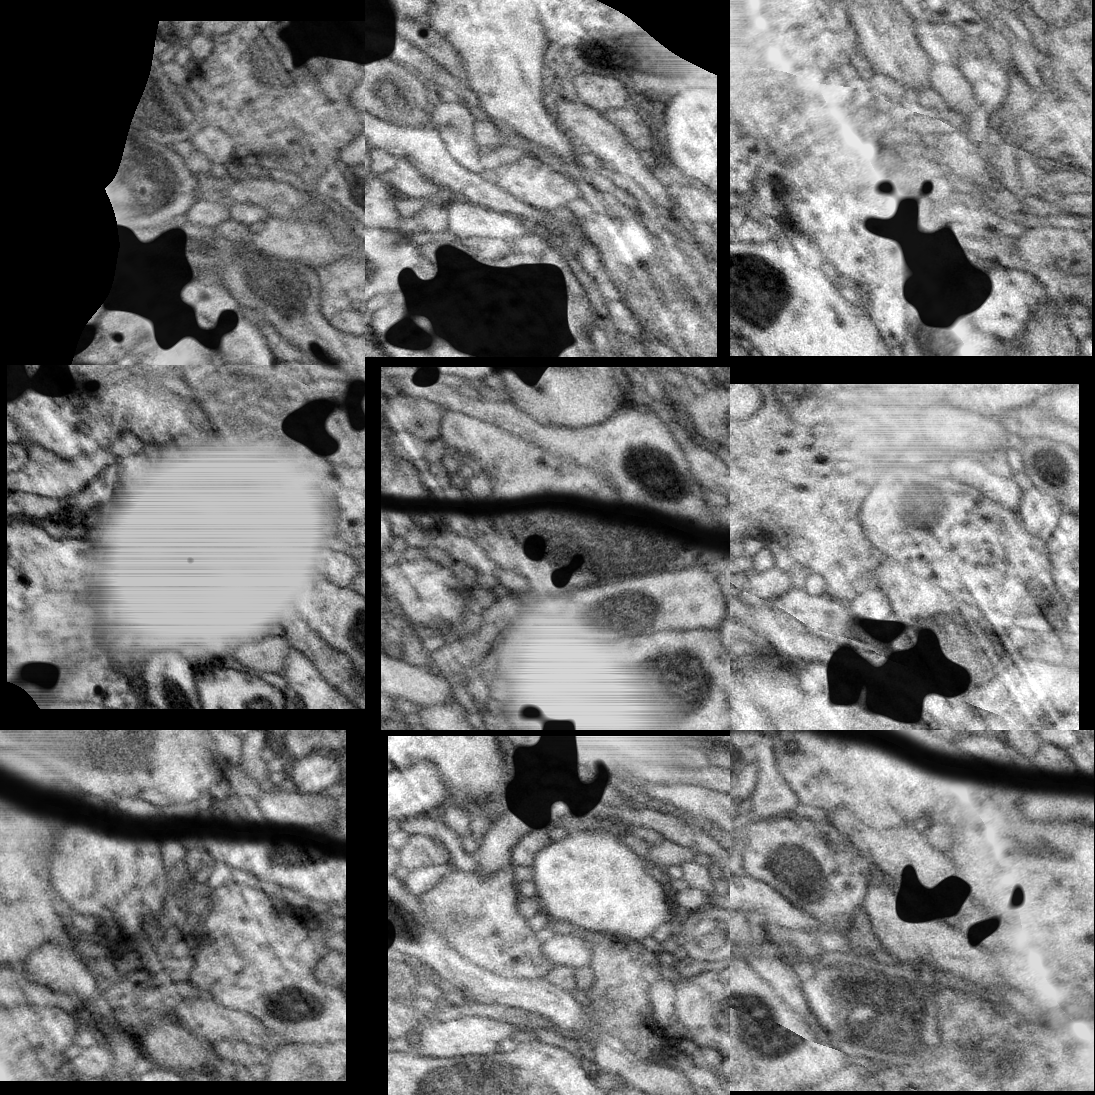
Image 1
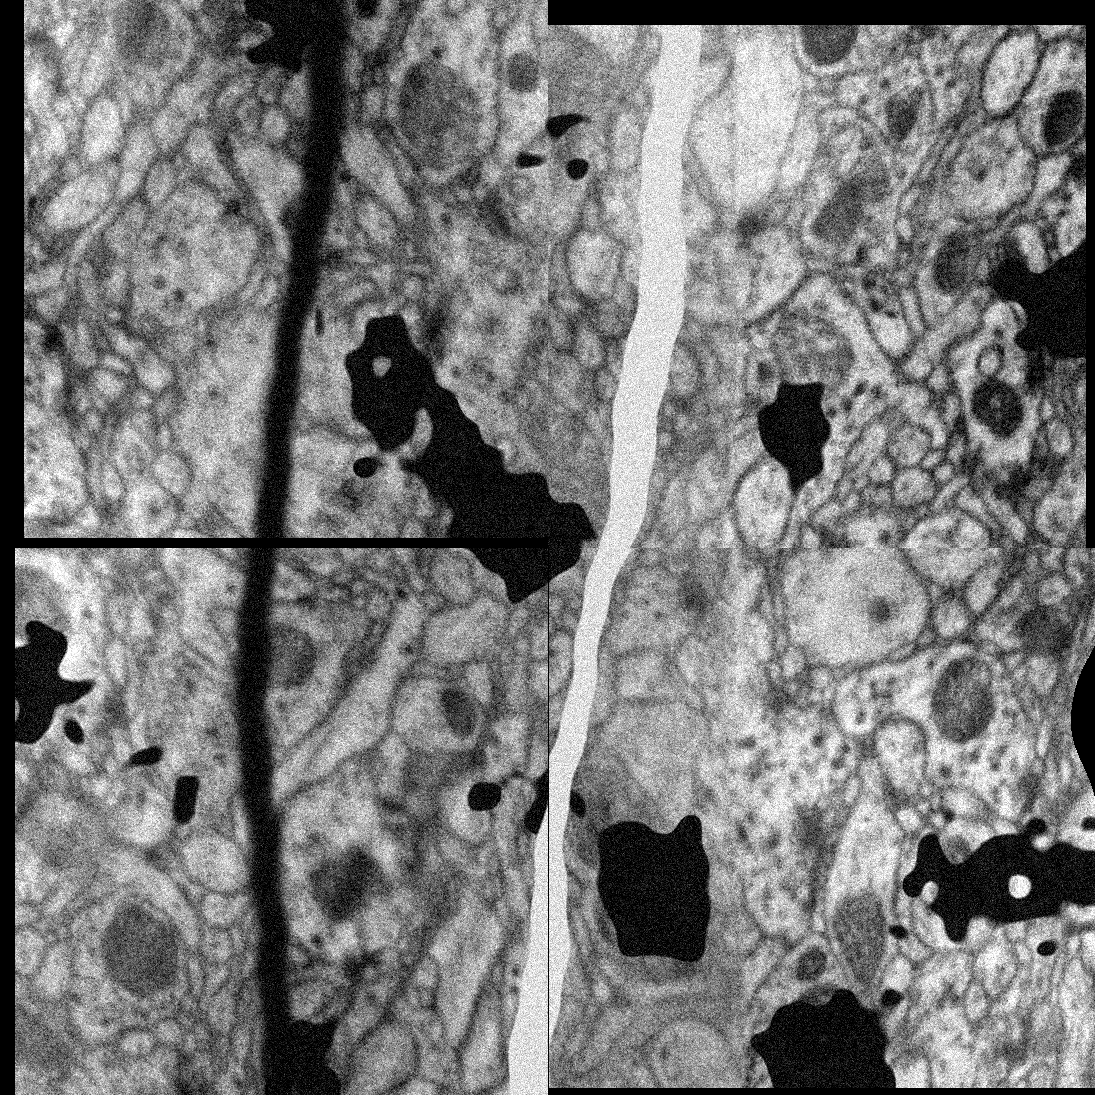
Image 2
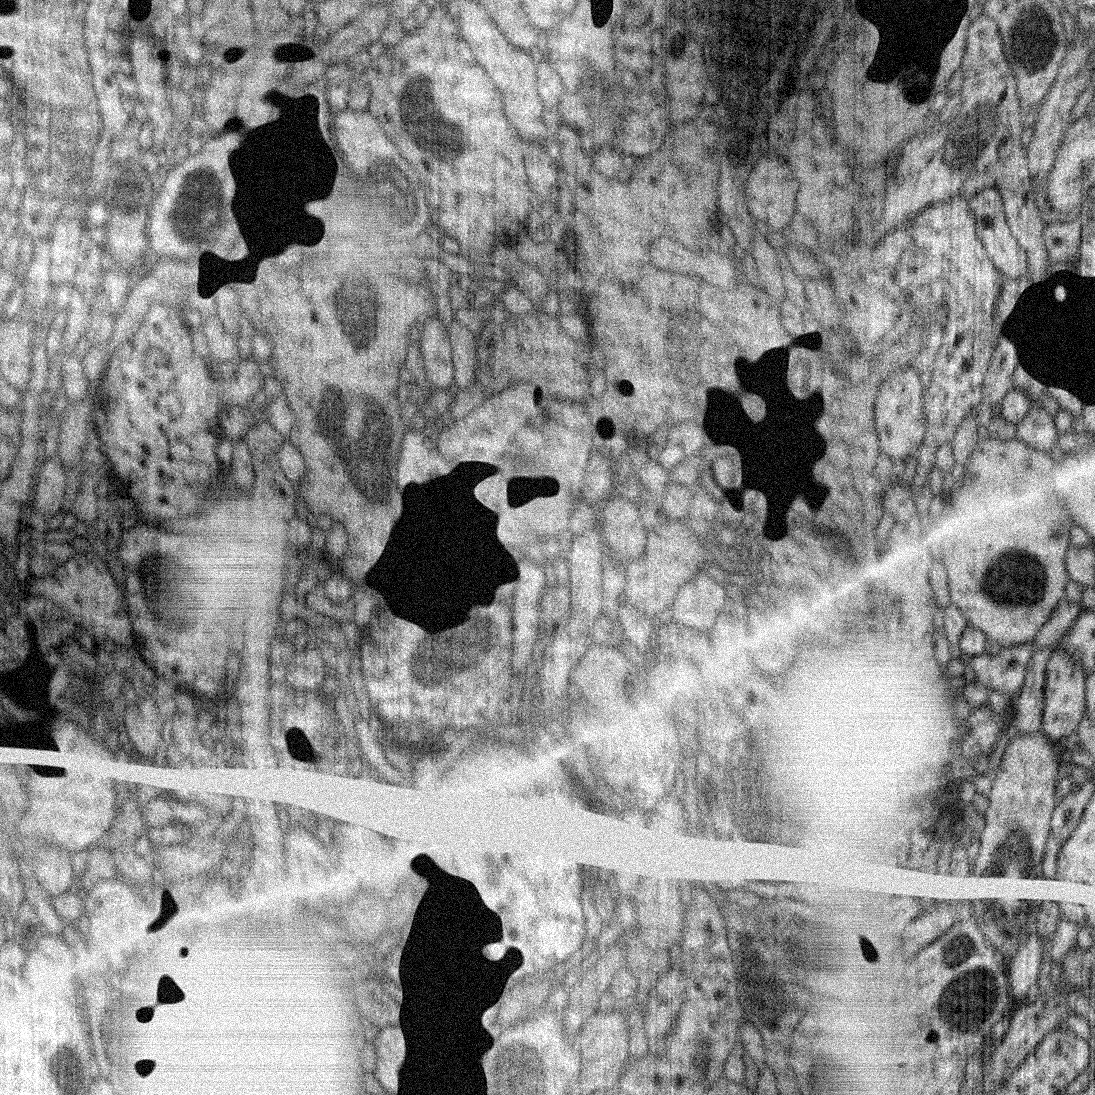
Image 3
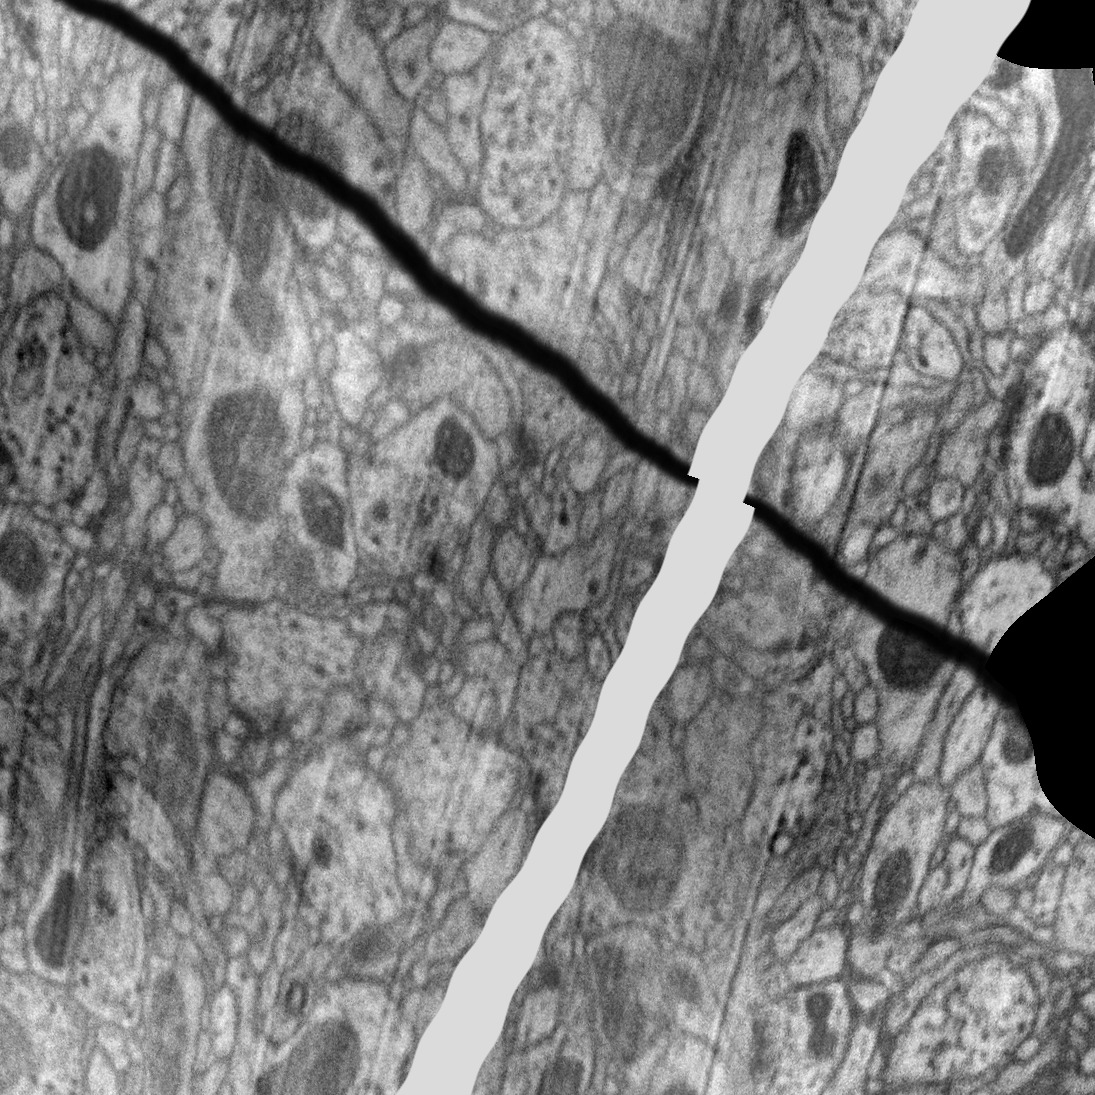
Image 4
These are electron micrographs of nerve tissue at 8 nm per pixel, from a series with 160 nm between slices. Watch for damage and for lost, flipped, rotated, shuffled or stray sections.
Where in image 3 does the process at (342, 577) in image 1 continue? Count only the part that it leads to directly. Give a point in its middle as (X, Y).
(1006, 672)

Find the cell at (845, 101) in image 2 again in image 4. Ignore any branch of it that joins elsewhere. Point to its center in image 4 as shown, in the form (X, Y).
(990, 186)

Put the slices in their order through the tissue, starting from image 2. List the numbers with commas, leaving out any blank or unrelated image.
2, 3, 4, 1

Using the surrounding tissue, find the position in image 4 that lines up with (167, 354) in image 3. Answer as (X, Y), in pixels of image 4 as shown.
(56, 355)

